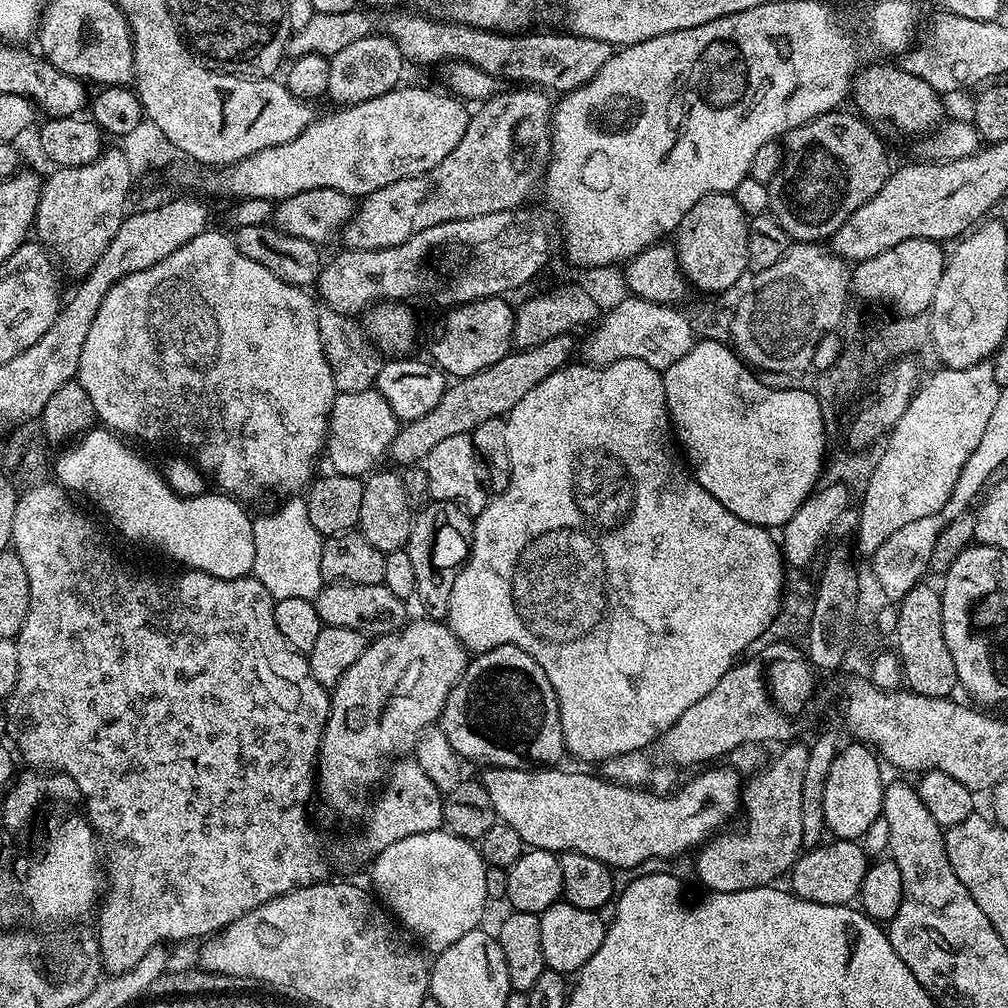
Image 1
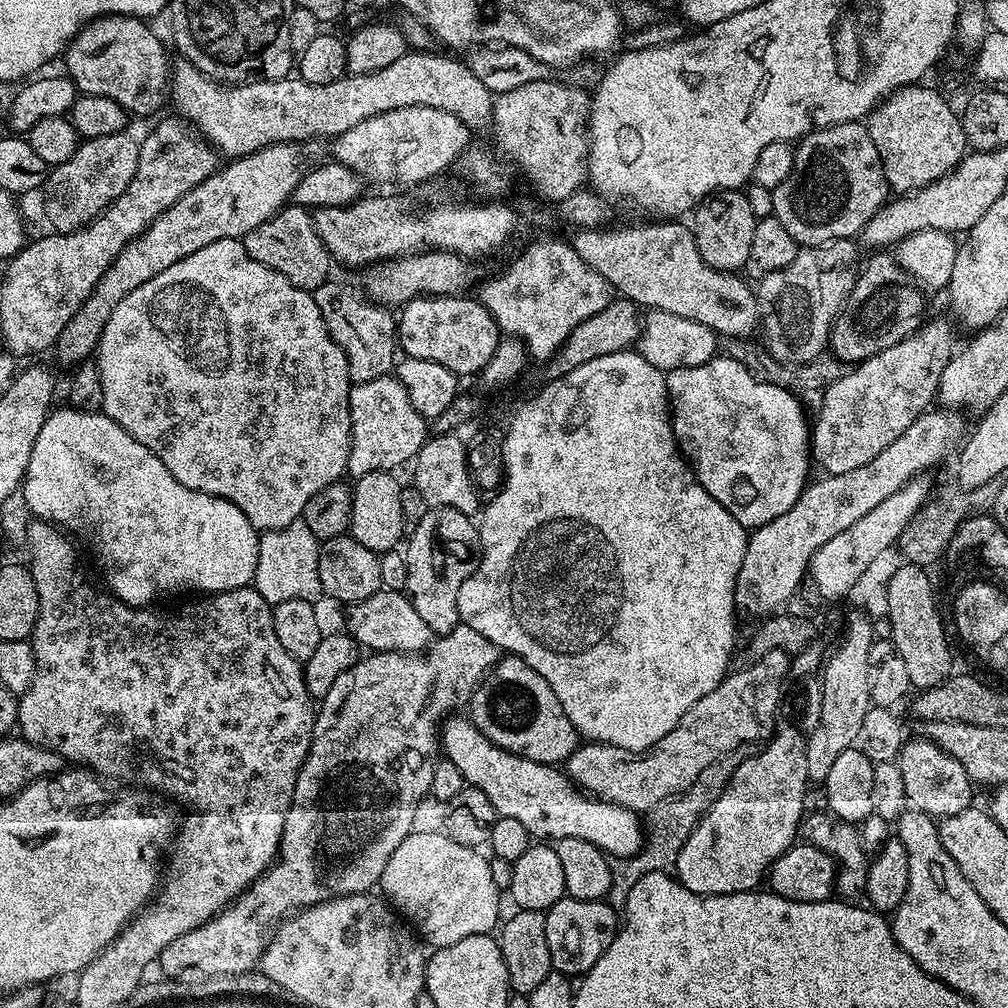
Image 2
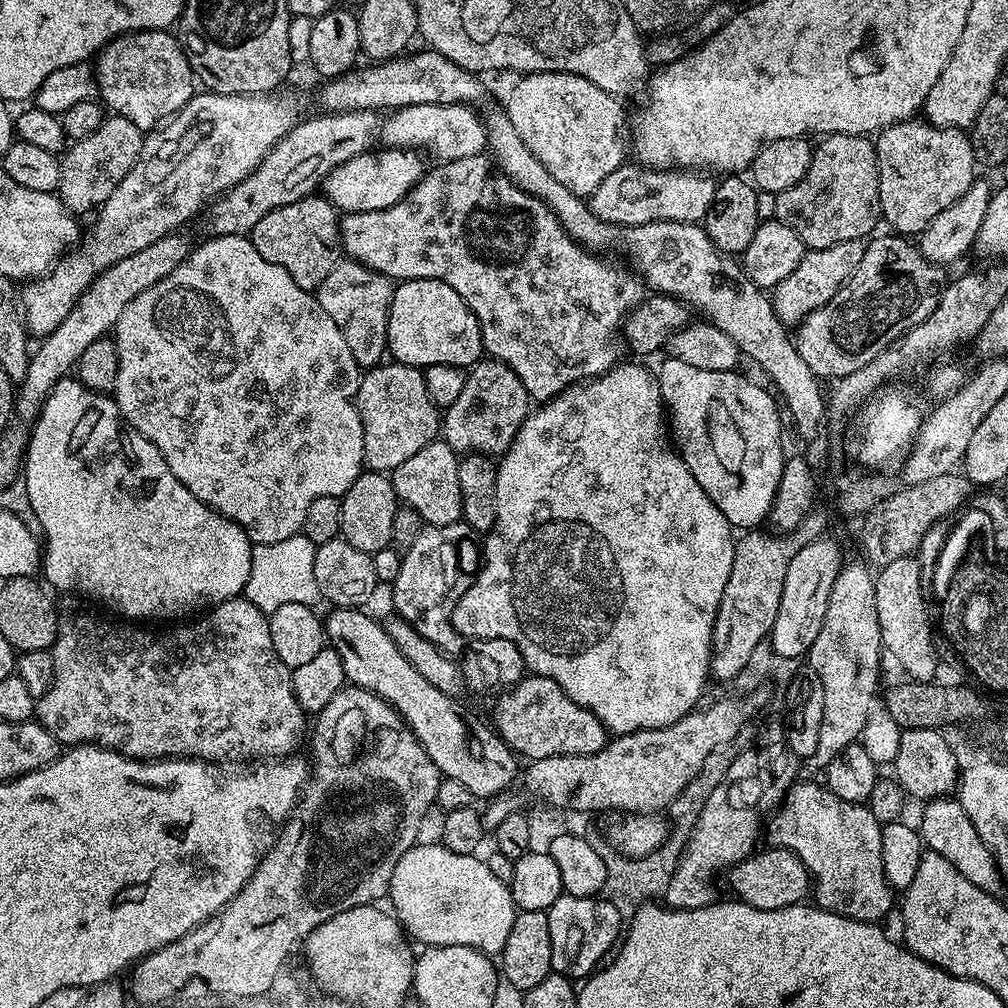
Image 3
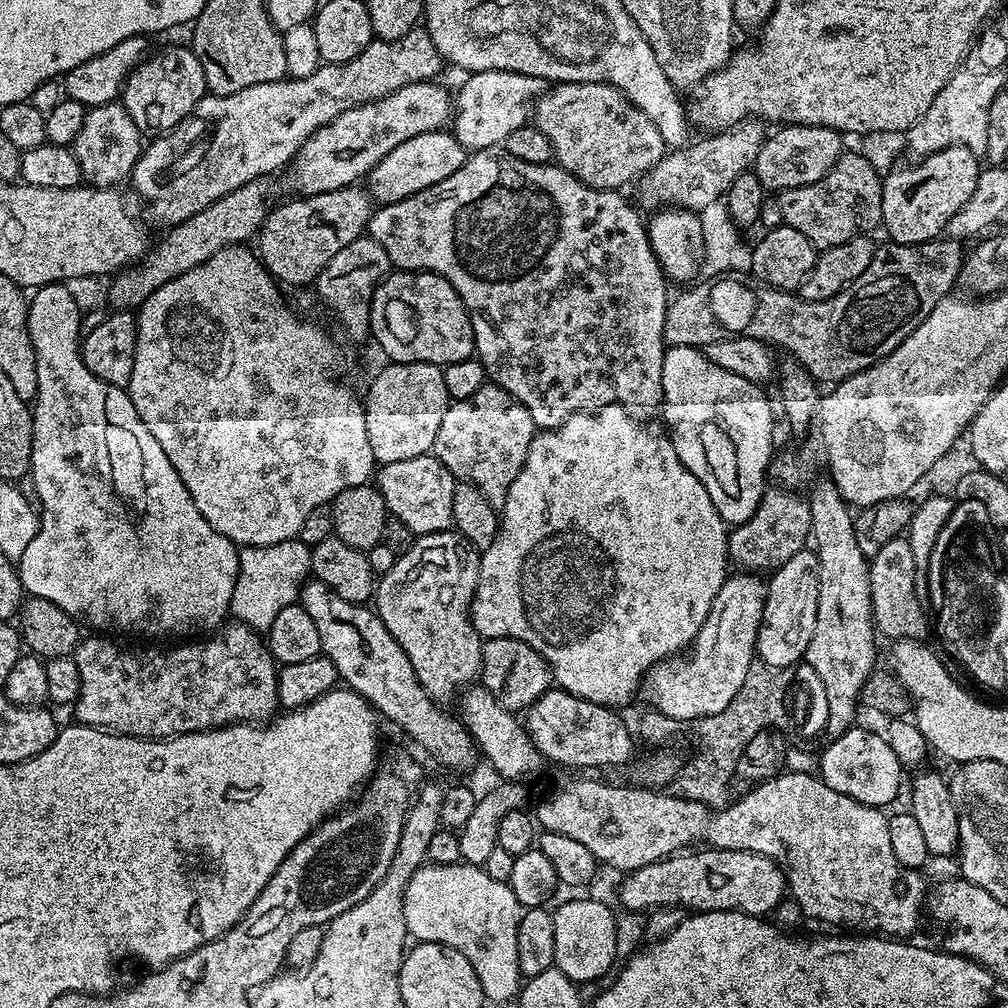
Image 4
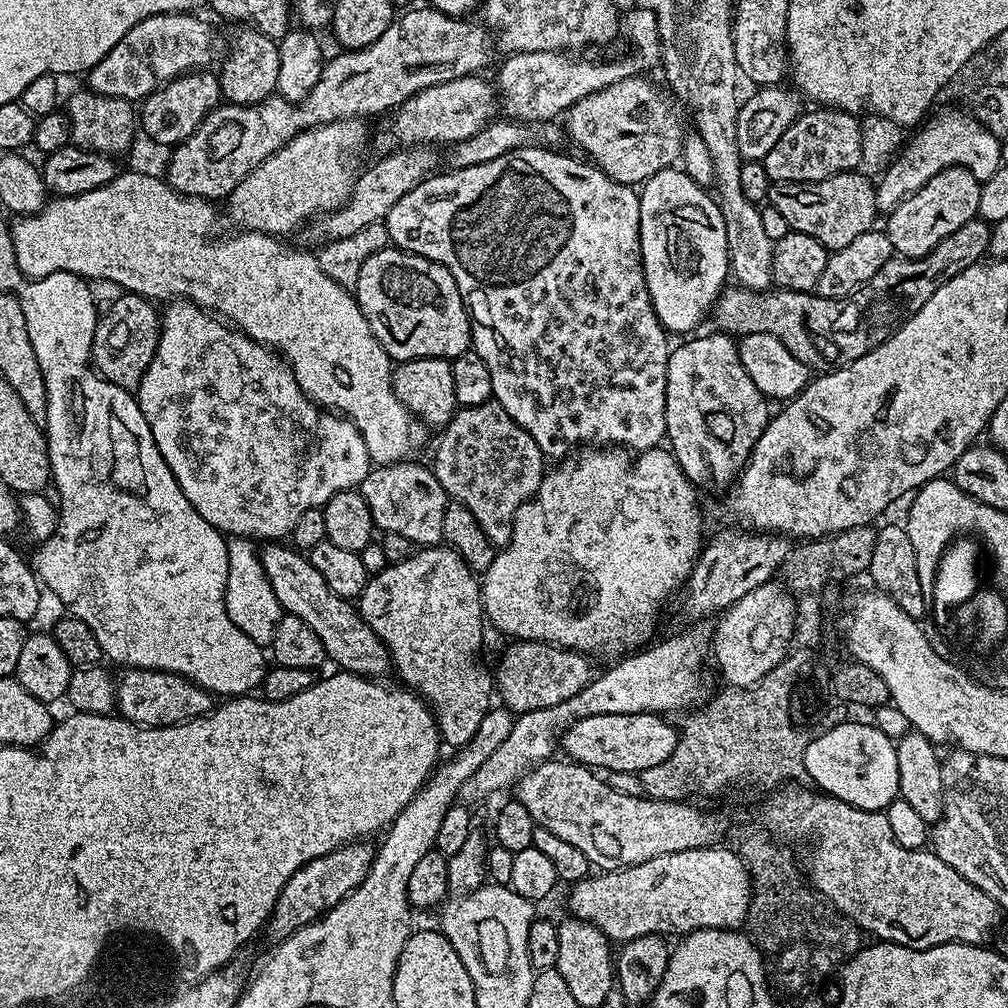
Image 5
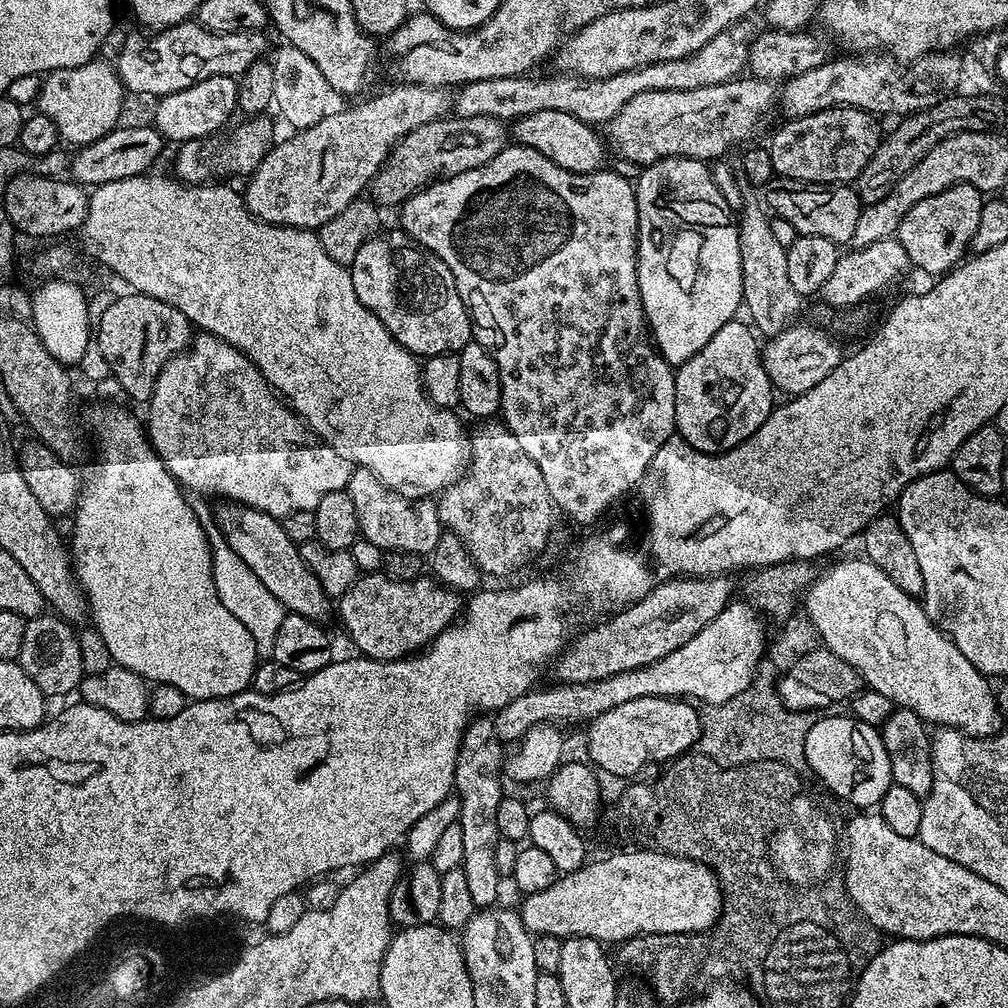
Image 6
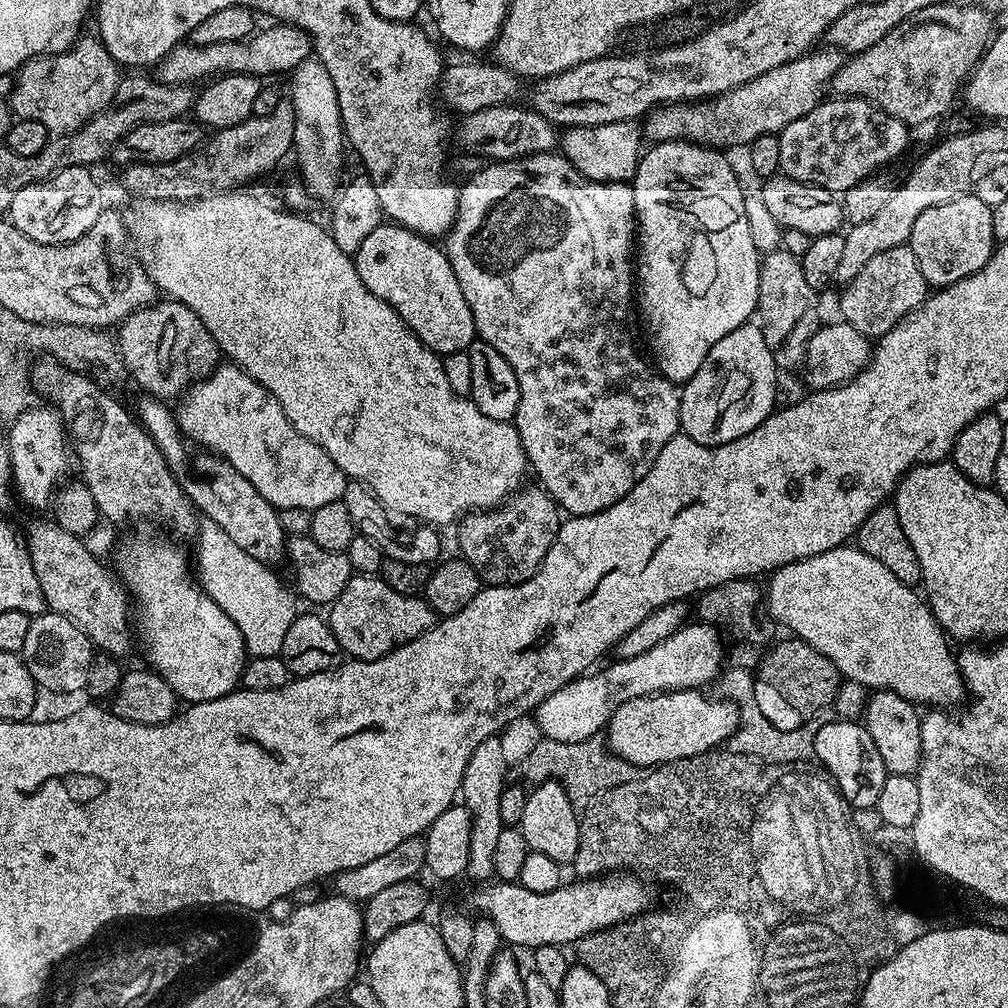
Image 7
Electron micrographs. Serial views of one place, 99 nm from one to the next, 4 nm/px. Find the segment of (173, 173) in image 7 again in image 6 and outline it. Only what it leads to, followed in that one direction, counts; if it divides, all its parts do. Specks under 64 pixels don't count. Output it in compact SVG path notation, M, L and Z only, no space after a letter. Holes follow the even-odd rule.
M265 115L247 117L226 138L205 138L185 140L177 148L174 162L175 177L187 184L203 184L213 180L232 178L228 176L247 177L261 164L262 158L272 147L274 124Z

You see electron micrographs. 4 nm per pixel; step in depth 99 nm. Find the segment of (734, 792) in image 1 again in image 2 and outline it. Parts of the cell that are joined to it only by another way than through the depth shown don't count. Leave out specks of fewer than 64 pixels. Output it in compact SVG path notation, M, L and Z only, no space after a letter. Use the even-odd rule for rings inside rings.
M456 714L443 721L438 736L443 755L462 770L465 785L486 794L497 816L522 822L537 841L582 838L612 858L632 857L644 847L646 832L640 829L641 817L637 813L581 792L559 767L539 764L494 746L472 725L471 719L461 716Z

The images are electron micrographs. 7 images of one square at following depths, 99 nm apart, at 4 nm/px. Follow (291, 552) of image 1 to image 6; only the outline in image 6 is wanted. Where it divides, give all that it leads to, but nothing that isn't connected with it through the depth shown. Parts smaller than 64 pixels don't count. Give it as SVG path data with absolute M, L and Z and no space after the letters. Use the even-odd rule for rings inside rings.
M199 494L189 495L188 501L212 548L214 586L218 590L222 606L226 606L226 610L230 610L230 614L234 614L234 618L238 618L238 622L242 622L242 626L250 630L250 638L254 638L257 653L264 658L271 657L278 626L282 626L282 618L286 614L284 607L280 605L278 598L274 598L274 594L270 594L270 590L266 590L266 586L262 586L258 574L254 574L254 570L250 570L250 566L246 566L246 562L242 562L242 558L234 554L234 550L230 550L230 542L226 542L216 521L213 505Z

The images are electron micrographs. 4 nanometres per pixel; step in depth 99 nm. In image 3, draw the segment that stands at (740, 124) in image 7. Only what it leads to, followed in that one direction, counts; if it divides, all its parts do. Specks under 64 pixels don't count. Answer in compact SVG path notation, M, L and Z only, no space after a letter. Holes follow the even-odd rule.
M530 72L519 77L520 80L508 92L506 111L510 122L514 122L514 130L518 130L518 138L550 170L550 175L562 182L566 190L574 195L587 198L598 186L602 186L609 174L614 174L620 165L625 163L626 136L620 131L624 128L624 108L617 97L610 95L602 86L594 86L586 78L578 74L565 72Z

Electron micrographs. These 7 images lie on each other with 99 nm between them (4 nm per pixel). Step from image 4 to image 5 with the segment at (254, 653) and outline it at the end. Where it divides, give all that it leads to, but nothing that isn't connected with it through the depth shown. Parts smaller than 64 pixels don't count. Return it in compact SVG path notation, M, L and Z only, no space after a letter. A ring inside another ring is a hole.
M124 668L121 673L116 680L115 711L132 724L165 728L171 724L184 724L196 716L207 716L214 707L213 694L184 676L149 668Z

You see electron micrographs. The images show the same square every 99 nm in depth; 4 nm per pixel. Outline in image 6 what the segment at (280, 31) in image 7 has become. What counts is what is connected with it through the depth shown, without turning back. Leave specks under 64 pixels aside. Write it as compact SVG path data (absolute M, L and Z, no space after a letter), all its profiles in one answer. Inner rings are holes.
M185 22L140 35L144 36L125 38L114 59L114 67L129 93L151 98L186 90L186 86L194 86L194 82L202 82L202 78L239 78L258 63L264 52L263 31L211 32L195 22Z

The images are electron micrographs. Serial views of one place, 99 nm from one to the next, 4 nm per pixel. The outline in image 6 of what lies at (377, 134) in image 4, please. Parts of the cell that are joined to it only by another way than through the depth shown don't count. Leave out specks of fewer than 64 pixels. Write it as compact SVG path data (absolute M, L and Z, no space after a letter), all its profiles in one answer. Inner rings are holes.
M748 22L732 24L722 30L722 34L714 34L702 50L698 50L693 56L686 58L674 58L670 62L658 62L650 66L642 66L638 70L630 70L622 74L614 74L606 78L590 80L586 76L573 76L571 74L555 74L556 76L536 76L525 74L523 76L507 76L506 78L486 78L482 82L470 82L459 89L460 92L454 96L454 112L458 116L489 116L495 120L515 122L521 117L536 114L542 110L560 110L566 114L572 114L574 118L591 126L605 125L630 102L630 98L636 98L638 94L650 90L694 90L702 86L714 86L724 84L728 80L737 79L745 71L748 63L748 52L754 39L754 31Z

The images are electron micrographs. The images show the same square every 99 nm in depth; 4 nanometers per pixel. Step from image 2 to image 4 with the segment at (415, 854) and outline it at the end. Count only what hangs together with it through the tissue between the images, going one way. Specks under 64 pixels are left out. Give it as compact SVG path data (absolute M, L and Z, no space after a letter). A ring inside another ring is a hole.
M425 862L417 869L414 878L410 878L404 895L409 937L426 944L445 944L448 948L457 948L470 962L470 966L474 966L474 974L478 974L478 982L482 982L485 1001L492 1003L493 1000L496 1004L503 1000L515 1001L522 987L518 966L518 922L521 911L510 885L490 878L490 874L486 874L478 864Z

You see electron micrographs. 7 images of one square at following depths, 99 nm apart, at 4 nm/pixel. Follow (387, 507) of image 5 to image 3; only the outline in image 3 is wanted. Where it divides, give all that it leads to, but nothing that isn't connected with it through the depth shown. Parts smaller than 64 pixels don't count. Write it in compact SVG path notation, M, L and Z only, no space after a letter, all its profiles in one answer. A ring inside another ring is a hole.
M443 438L431 440L418 454L406 458L390 473L396 499L409 504L424 519L425 525L437 528L459 524L462 520L462 490L458 490L460 456Z

